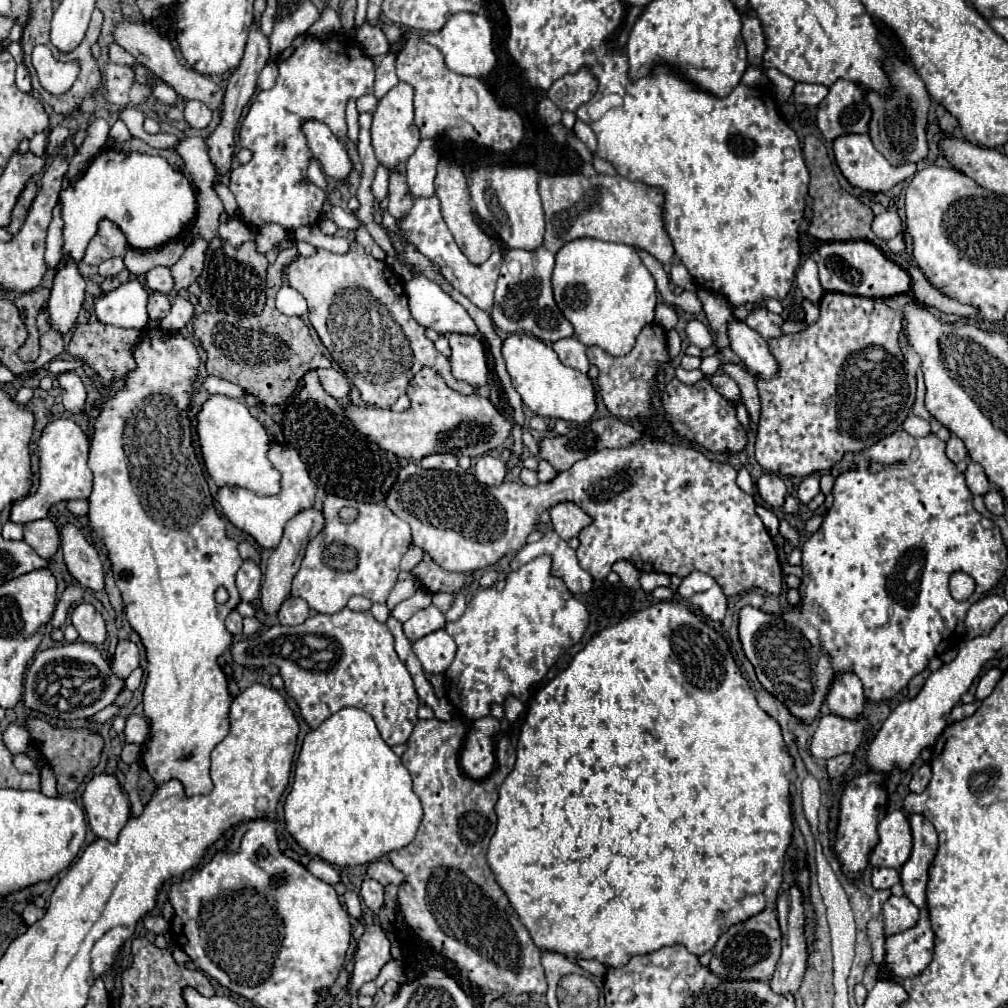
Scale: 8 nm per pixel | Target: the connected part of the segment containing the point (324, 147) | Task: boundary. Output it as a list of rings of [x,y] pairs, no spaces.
[[[315,120],[303,122],[303,132],[307,134],[309,148],[313,156],[321,162],[323,172],[337,184],[347,184],[349,174],[353,172],[353,164],[351,158],[347,156],[345,146],[321,122]]]

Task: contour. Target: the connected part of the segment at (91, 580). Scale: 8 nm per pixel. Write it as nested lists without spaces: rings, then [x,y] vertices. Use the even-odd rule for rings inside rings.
[[[71,522],[59,524],[59,534],[61,534],[61,548],[65,554],[65,564],[69,574],[83,588],[89,588],[95,592],[103,590],[105,576],[95,548],[83,538],[83,534]]]

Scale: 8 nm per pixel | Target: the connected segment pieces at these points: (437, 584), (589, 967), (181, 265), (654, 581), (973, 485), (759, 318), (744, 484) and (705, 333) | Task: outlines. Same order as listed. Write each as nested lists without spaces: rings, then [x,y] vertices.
[[[423,560],[419,566],[413,568],[413,574],[431,592],[457,592],[463,588],[463,584],[471,582],[469,576],[447,572],[439,564],[435,564],[433,560]]]
[[[575,958],[573,962],[575,962],[575,964],[581,964],[581,968],[583,968],[585,972],[589,972],[589,974],[593,974],[593,976],[597,976],[597,978],[603,978],[603,974],[605,974],[603,964],[601,964],[601,962],[597,962],[597,960],[583,960],[583,958]]]
[[[197,236],[185,250],[185,254],[177,260],[177,264],[171,268],[173,278],[175,278],[175,290],[185,290],[189,288],[197,276],[201,274],[203,262],[205,262],[205,250],[209,242],[201,236]]]
[[[641,574],[641,588],[645,592],[653,592],[657,586],[669,586],[669,576],[667,574]]]
[[[969,462],[969,468],[965,470],[965,478],[967,478],[967,486],[973,494],[987,494],[991,488],[991,482],[987,480],[983,468],[975,462]]]
[[[757,308],[753,310],[747,318],[745,318],[745,324],[753,330],[757,330],[765,340],[771,340],[771,338],[777,338],[781,336],[781,324],[783,324],[783,318],[765,310],[765,308]]]
[[[741,468],[741,470],[739,470],[737,484],[739,484],[739,488],[745,490],[747,494],[753,494],[753,480],[751,480],[751,474],[747,472],[747,468]]]
[[[691,320],[691,322],[687,324],[687,336],[689,336],[691,344],[695,344],[695,346],[699,346],[699,348],[703,348],[703,350],[713,346],[713,336],[711,336],[711,332],[709,332],[707,326],[705,326],[703,322],[699,322],[699,320]]]

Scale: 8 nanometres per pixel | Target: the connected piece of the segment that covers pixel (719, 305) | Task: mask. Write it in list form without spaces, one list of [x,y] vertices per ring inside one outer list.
[[[697,290],[699,300],[703,302],[703,310],[707,314],[709,320],[709,328],[713,334],[717,334],[717,348],[725,348],[729,346],[727,340],[727,322],[733,320],[733,314],[729,310],[729,302],[725,300],[725,296],[709,292],[709,290]]]

